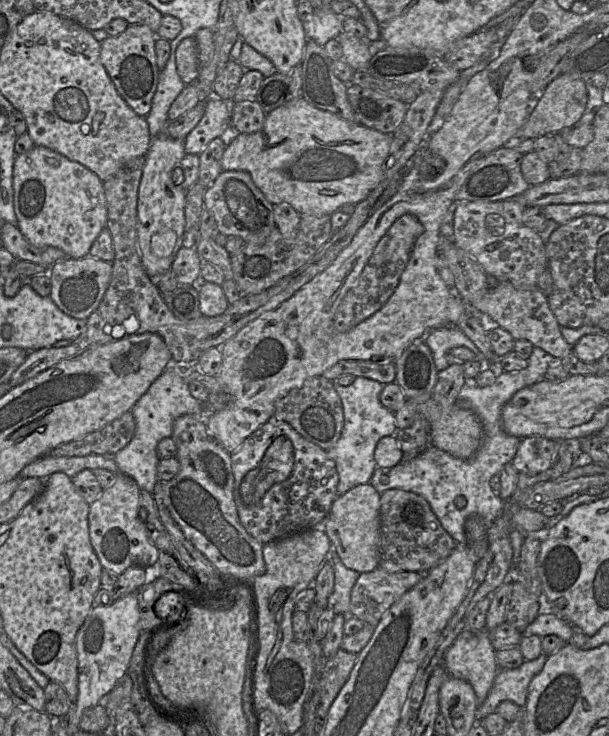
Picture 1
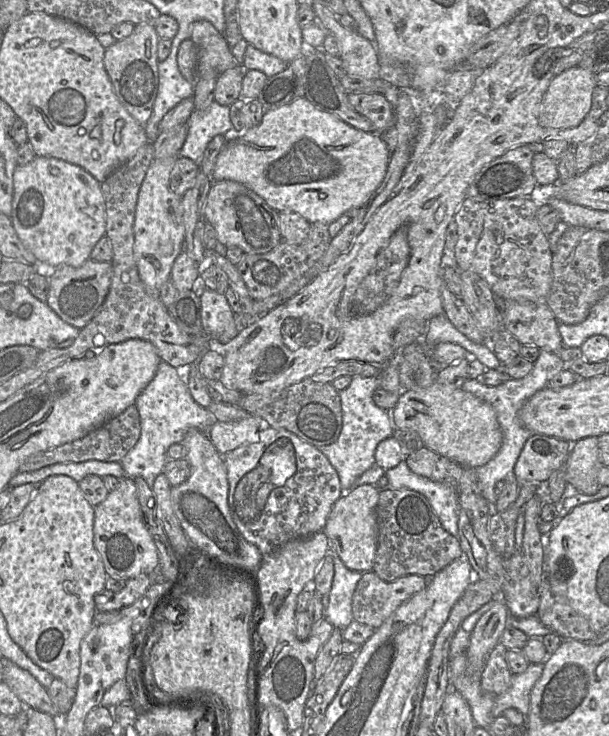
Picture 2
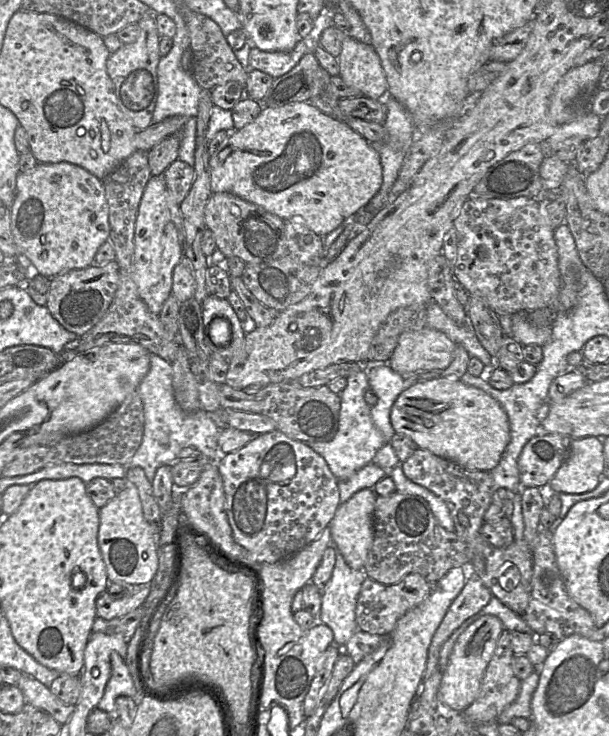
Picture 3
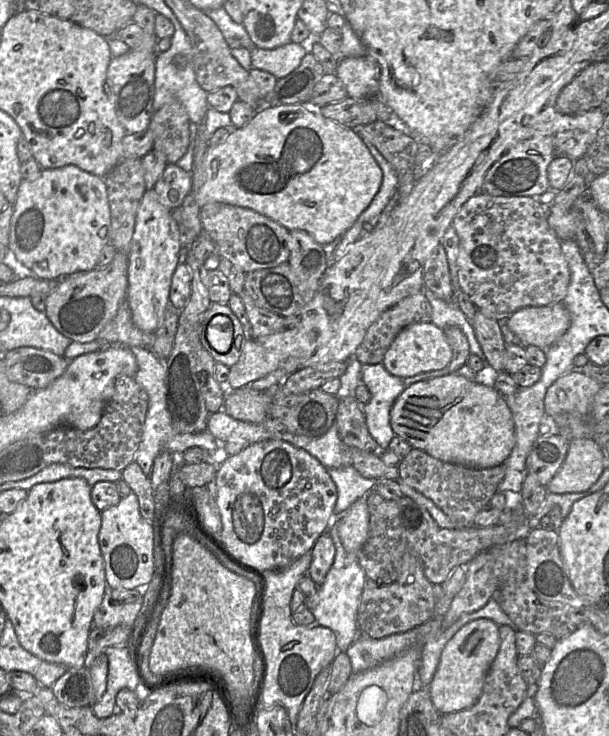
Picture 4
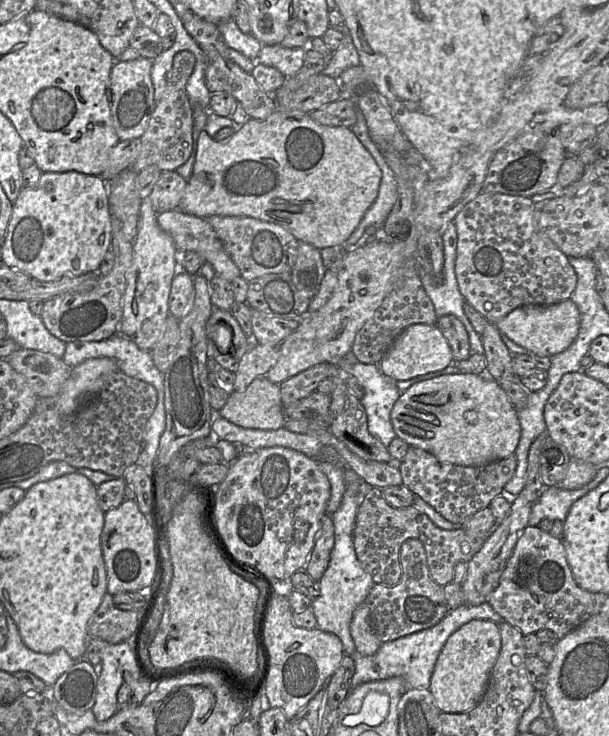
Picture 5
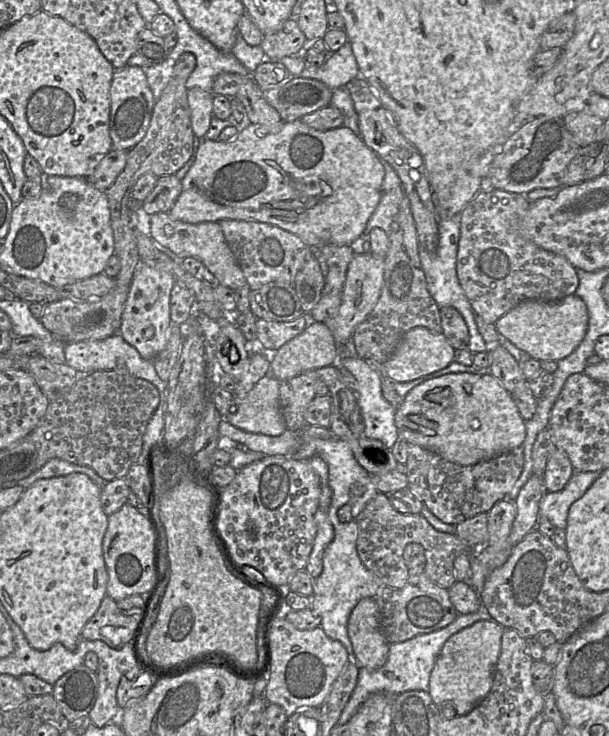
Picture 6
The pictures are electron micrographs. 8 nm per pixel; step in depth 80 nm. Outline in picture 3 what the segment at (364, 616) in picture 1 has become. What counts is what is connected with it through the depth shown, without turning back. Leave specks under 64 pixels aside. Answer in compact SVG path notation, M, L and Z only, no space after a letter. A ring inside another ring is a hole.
M408 574L396 584L384 585L366 576L356 604L358 629L374 635L387 635L410 609L421 604L432 592L432 584L419 574Z

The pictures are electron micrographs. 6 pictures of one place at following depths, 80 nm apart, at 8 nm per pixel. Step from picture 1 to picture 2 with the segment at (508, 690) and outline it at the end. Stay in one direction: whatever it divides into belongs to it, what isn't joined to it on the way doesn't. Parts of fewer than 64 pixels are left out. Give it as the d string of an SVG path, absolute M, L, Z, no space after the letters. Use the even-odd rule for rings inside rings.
M544 662L532 663L529 664L525 672L512 675L509 689L496 697L492 707L493 717L502 716L508 708L515 708L527 718L530 709L531 690L541 677L543 668Z

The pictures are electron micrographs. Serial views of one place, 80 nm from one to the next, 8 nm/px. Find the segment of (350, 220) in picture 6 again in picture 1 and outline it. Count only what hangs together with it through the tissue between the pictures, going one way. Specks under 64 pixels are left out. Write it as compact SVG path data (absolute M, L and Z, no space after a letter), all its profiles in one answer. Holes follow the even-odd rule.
M299 97L266 114L264 124L257 132L252 134L236 134L234 132L234 135L227 141L227 146L221 159L221 168L222 171L248 172L257 188L260 189L266 199L273 205L283 202L288 203L301 215L331 215L344 204L356 205L365 200L369 193L383 180L386 171L386 160L391 156L390 147L392 141L392 134L385 134L357 122L344 120L329 111L312 106L305 99Z

